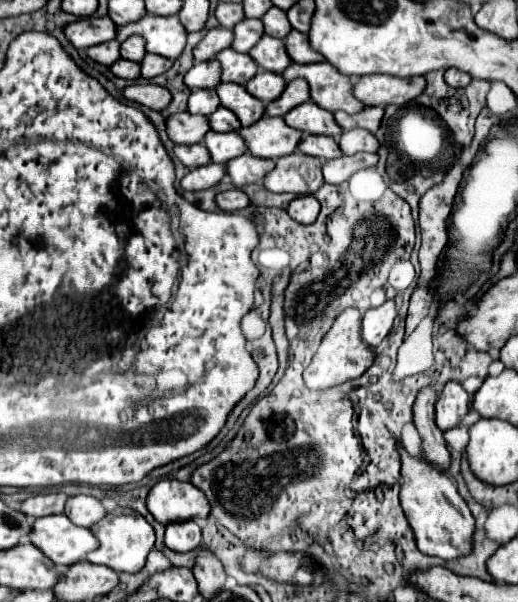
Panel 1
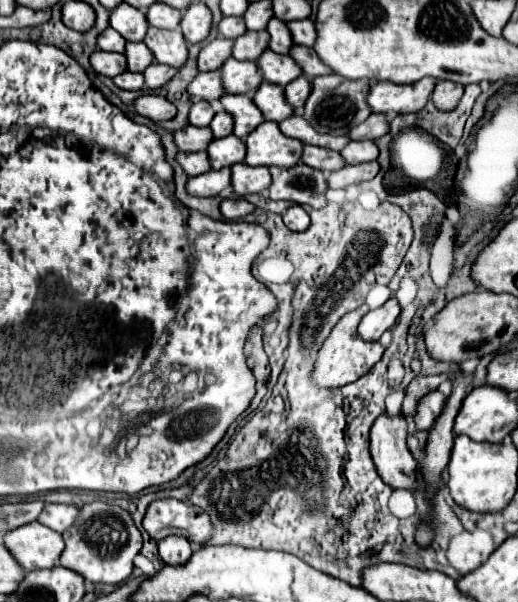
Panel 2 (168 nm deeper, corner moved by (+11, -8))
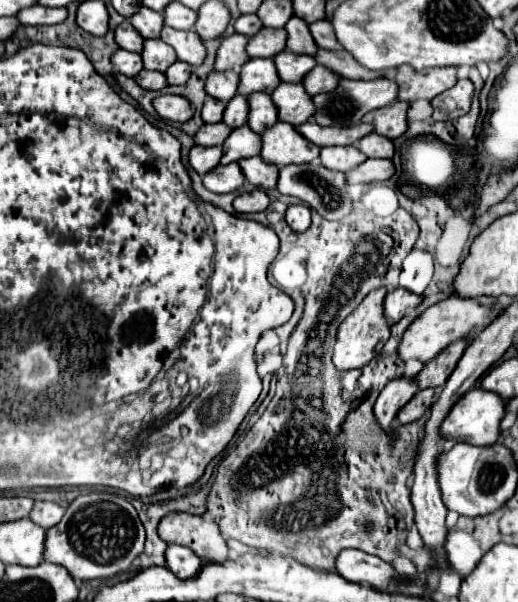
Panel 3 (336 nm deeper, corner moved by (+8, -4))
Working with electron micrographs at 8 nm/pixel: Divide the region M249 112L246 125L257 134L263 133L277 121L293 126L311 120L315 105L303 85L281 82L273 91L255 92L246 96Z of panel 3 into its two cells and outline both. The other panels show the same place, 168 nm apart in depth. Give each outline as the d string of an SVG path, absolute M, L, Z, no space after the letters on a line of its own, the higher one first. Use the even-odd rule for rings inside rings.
M281 82L270 91L270 97L275 103L279 121L297 126L313 117L315 105L312 97L300 83Z
M255 92L246 96L249 112L246 125L257 134L268 130L279 121L275 103L267 92Z

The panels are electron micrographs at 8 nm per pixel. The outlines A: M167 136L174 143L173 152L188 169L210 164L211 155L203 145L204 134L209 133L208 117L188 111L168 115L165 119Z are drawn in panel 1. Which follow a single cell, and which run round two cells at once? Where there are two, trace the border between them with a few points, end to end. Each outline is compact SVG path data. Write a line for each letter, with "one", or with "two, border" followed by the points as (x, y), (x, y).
A: two, border (201, 142), (187, 144), (174, 145)

